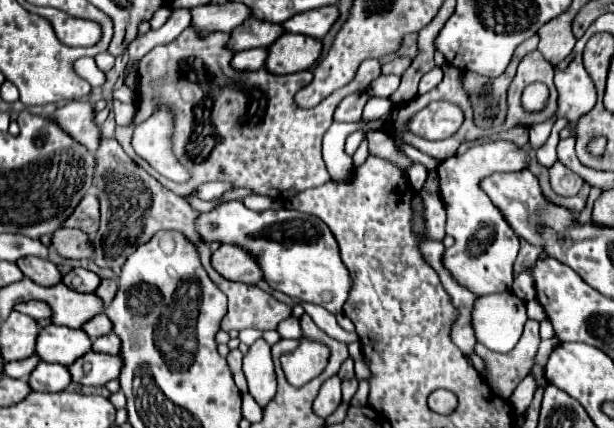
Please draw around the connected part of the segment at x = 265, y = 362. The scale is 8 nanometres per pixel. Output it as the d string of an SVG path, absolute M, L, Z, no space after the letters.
M257 339L249 347L247 355L243 357L243 373L247 377L249 393L261 407L265 407L265 403L273 399L277 389L273 361L271 361L271 347L265 339Z

